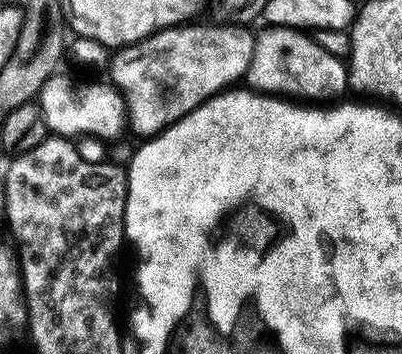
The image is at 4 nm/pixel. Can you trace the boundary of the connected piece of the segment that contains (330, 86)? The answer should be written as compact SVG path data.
M266 26L256 34L251 65L245 78L246 86L258 94L274 97L296 97L303 95L311 101L327 101L344 90L348 90L348 66L335 54L327 52L314 36L294 27Z

